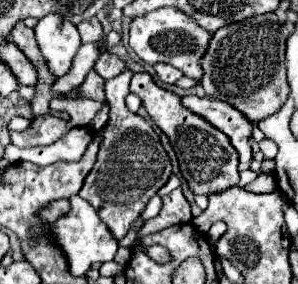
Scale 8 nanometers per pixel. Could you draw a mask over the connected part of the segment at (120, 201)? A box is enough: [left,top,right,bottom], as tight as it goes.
[79,86,171,240]

